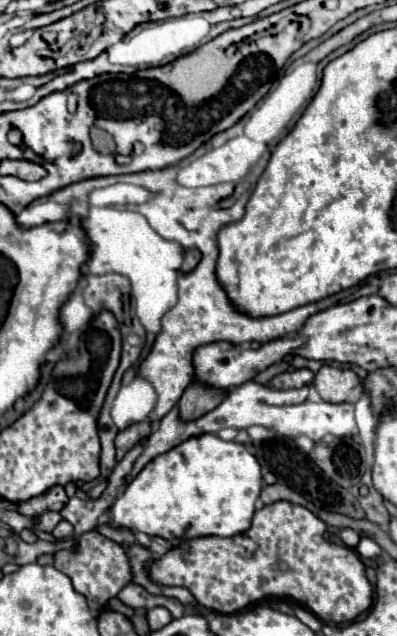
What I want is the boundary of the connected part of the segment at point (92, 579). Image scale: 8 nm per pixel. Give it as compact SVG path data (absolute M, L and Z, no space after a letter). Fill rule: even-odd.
M97 530L85 532L79 538L79 550L61 550L61 552L57 552L53 566L71 578L73 588L87 598L89 610L95 612L95 614L101 612L105 608L105 604L113 596L117 596L117 592L125 584L129 584L131 578L133 578L131 566L127 562L127 556L125 556L123 548L117 542L113 542L113 540L105 538L103 534L99 534Z

